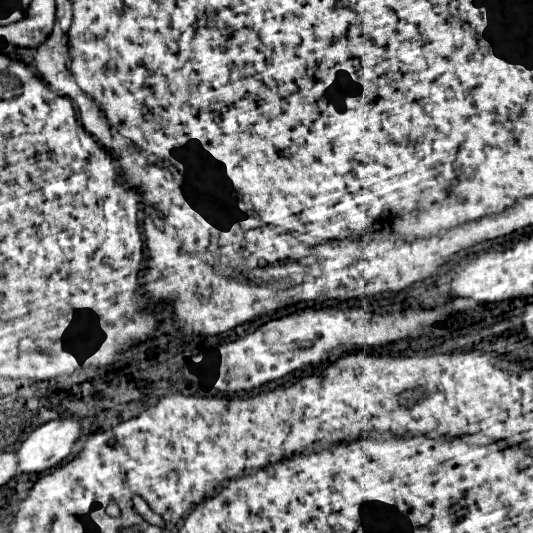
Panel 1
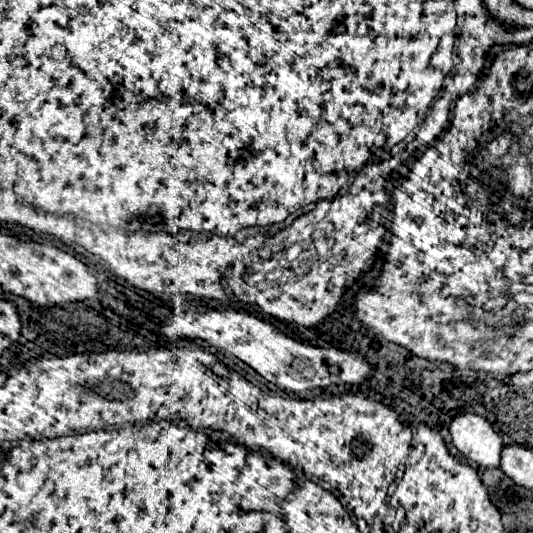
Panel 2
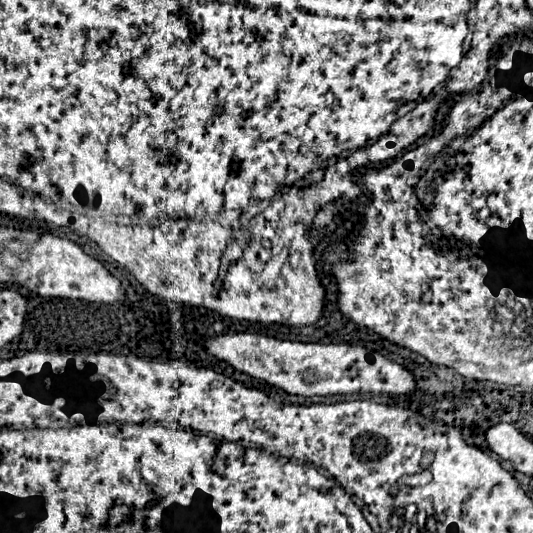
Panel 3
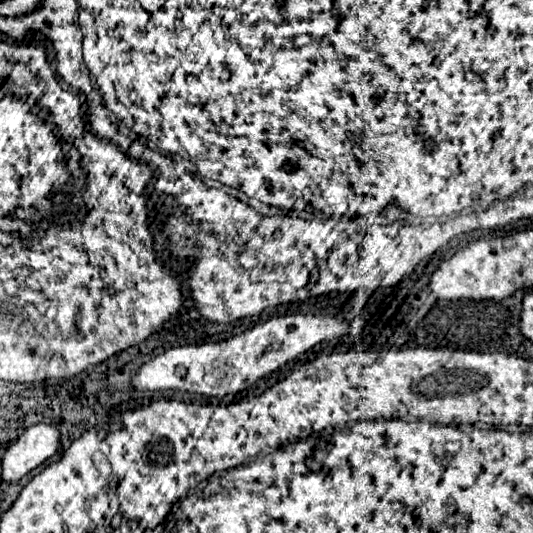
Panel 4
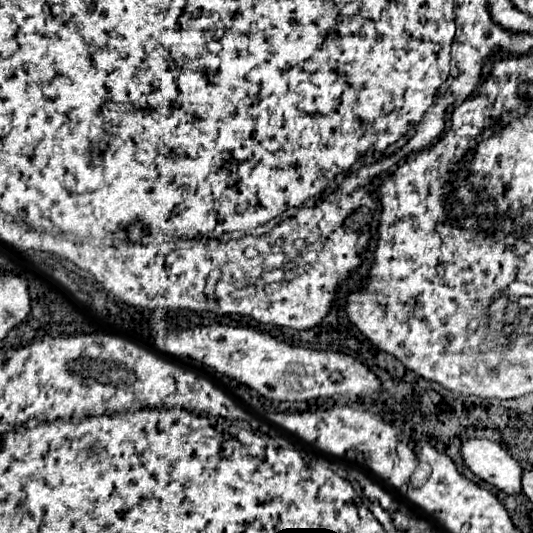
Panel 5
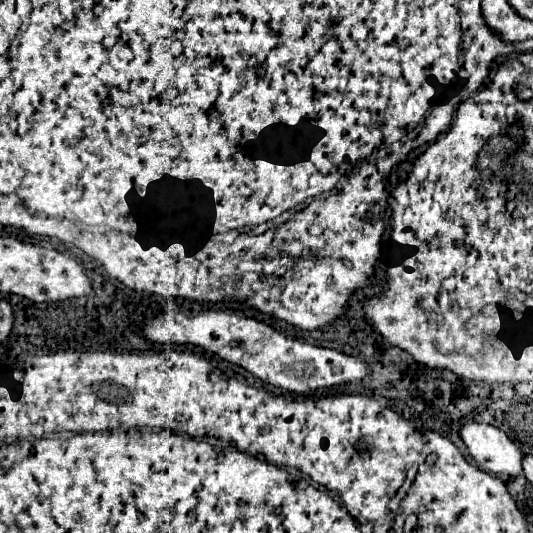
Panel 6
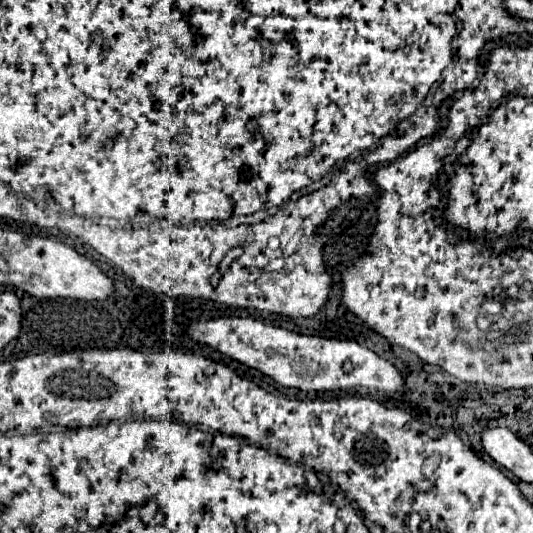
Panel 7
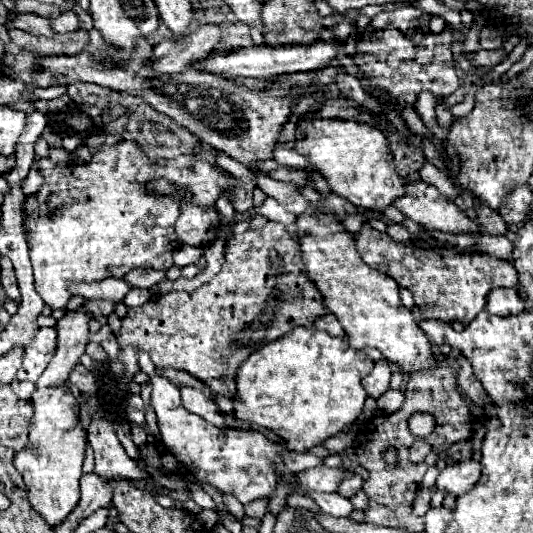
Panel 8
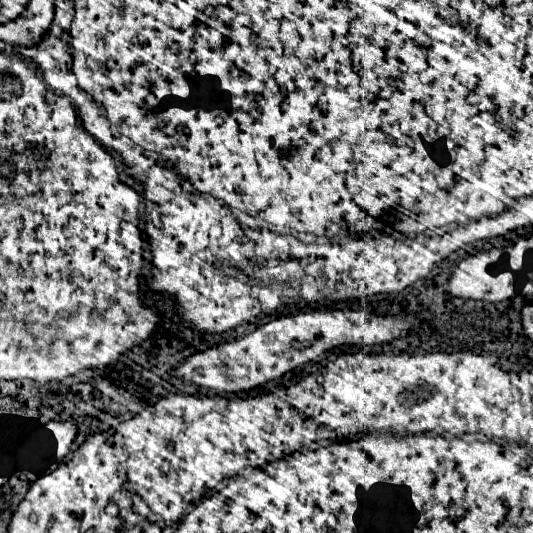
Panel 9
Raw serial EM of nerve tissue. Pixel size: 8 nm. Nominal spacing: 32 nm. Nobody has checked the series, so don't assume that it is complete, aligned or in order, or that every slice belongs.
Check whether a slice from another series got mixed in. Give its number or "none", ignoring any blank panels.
8

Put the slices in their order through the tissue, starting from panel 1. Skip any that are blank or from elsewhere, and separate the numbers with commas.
1, 9, 6, 2, 5, 4, 7, 3

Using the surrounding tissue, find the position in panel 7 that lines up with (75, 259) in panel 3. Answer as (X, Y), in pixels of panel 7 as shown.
(69, 259)

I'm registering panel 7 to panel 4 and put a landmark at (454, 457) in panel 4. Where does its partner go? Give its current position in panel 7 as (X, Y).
(78, 463)

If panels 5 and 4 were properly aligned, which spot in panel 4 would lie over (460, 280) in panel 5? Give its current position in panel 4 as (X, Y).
(64, 267)

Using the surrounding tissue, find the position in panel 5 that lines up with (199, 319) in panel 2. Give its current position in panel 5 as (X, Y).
(183, 336)

